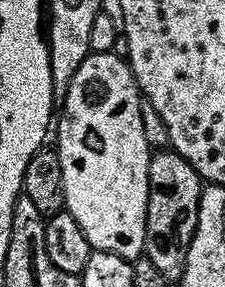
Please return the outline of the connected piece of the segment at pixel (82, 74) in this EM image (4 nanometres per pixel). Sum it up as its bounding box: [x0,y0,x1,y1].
[57,51,153,261]

